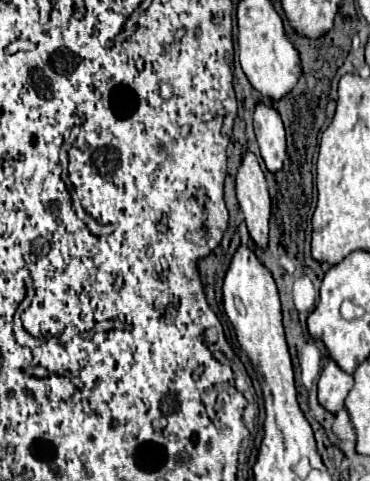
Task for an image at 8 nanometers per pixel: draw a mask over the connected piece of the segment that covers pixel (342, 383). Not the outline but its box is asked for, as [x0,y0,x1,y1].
[318,360,354,414]

